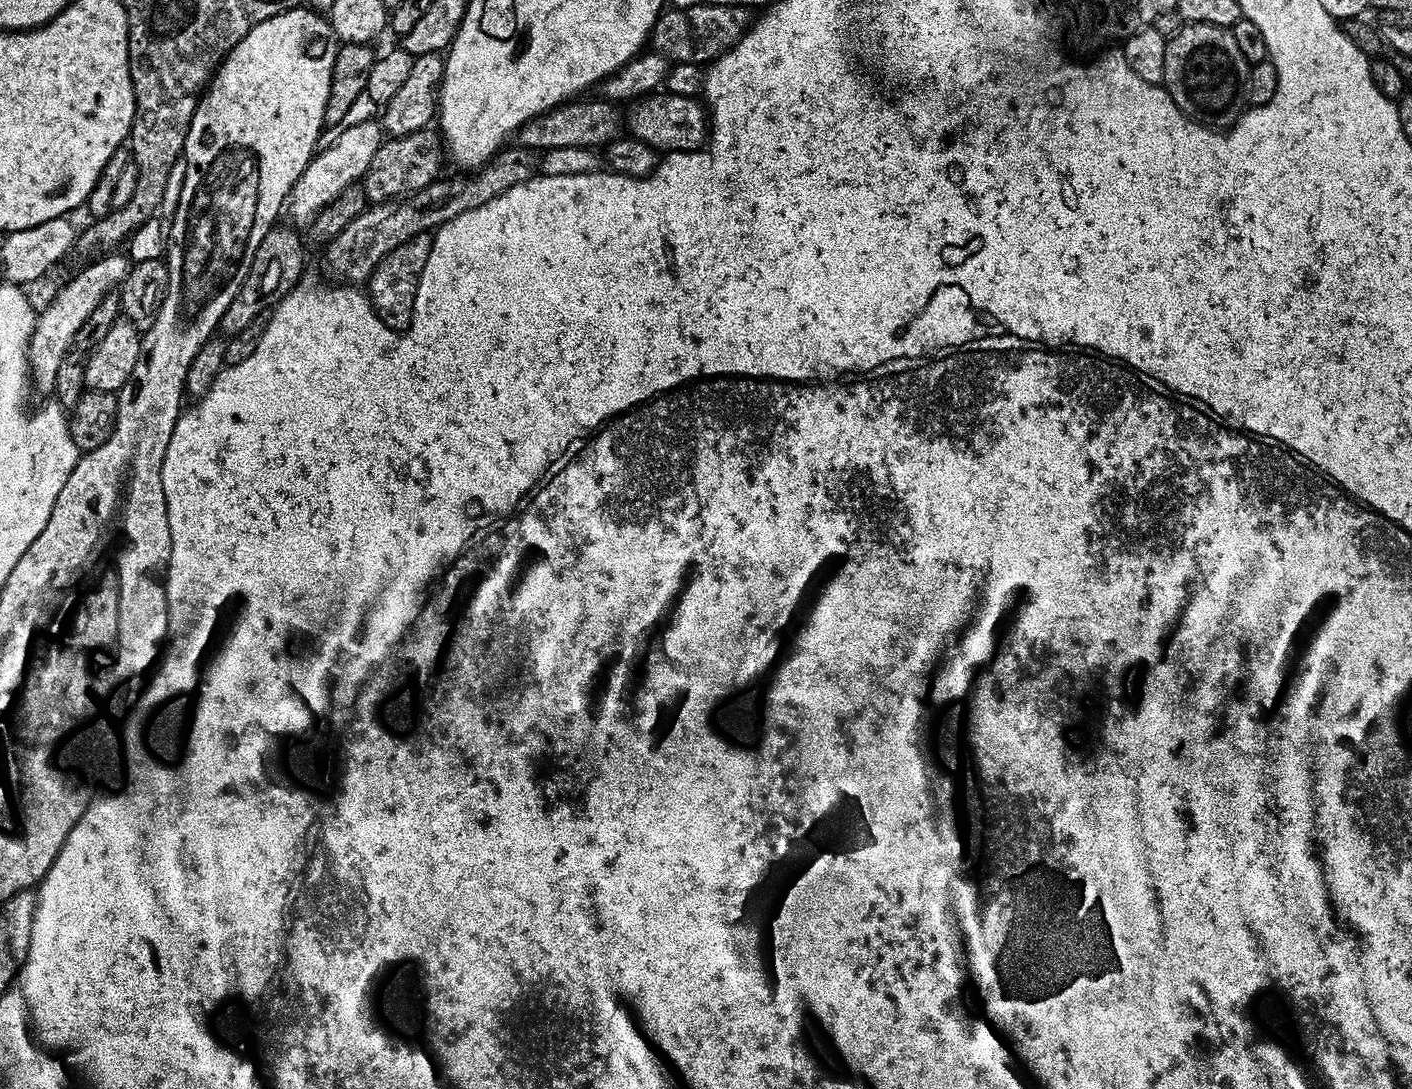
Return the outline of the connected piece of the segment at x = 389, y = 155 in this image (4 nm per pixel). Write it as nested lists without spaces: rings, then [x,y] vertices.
[[[432,130],[411,132],[408,136],[388,138],[381,143],[362,181],[364,192],[371,199],[369,201],[395,201],[428,187],[441,175],[440,144],[436,141],[437,133],[433,132]]]

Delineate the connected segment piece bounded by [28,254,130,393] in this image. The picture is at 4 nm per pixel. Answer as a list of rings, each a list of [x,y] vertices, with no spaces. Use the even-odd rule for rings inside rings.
[[[104,254],[99,257],[97,264],[88,264],[77,276],[72,276],[56,292],[56,297],[43,309],[39,309],[36,317],[36,325],[32,331],[32,337],[28,340],[28,366],[30,380],[42,391],[51,393],[56,387],[58,378],[58,366],[62,358],[70,350],[70,342],[74,342],[74,334],[82,330],[82,322],[90,318],[94,306],[107,294],[107,292],[119,289],[120,285],[128,277],[130,260],[127,255]]]

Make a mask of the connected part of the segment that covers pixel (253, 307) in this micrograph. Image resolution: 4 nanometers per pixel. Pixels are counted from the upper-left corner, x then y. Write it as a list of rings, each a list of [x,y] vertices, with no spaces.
[[[273,226],[266,234],[266,238],[262,238],[262,242],[258,242],[258,250],[252,259],[250,270],[246,274],[246,278],[242,282],[240,292],[234,298],[234,302],[230,302],[230,306],[226,306],[226,314],[222,314],[220,319],[219,331],[225,337],[231,338],[237,336],[242,330],[246,330],[246,326],[253,324],[261,315],[260,311],[264,307],[269,307],[268,299],[277,292],[277,297],[283,298],[301,283],[304,272],[304,244],[300,241],[300,236],[295,227],[280,228],[281,226]]]

